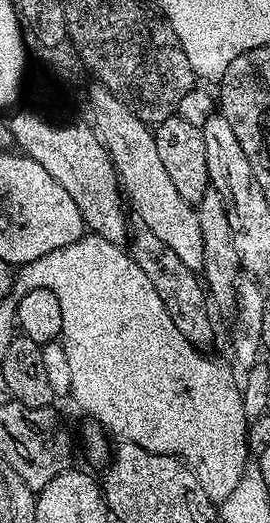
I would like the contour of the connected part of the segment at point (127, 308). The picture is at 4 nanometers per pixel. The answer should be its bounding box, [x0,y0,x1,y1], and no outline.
[16,235,252,502]

